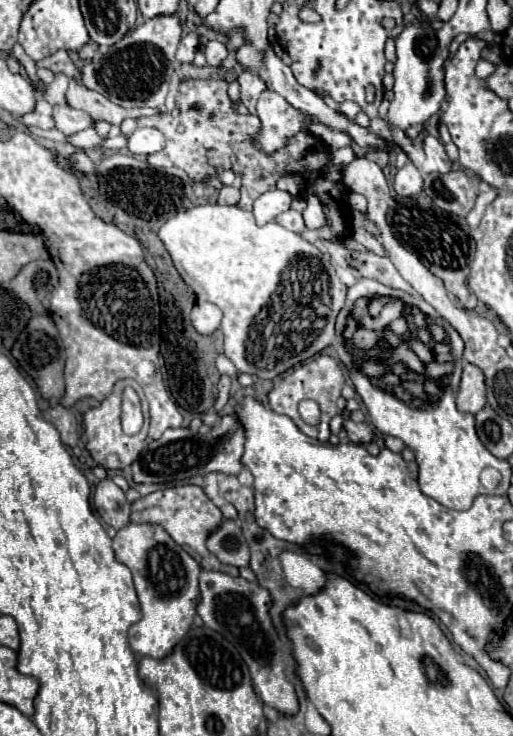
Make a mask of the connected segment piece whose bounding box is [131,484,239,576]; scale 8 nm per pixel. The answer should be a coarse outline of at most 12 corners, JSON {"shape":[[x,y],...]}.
{"shape":[[201,486],[139,498],[131,522],[161,524],[205,570],[239,576],[205,546],[221,510]]}

